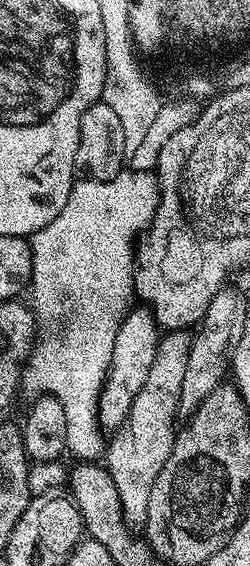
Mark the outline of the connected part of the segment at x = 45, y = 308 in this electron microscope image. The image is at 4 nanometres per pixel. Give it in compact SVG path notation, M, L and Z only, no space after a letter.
M122 170L117 176L111 180L103 182L84 182L88 184L73 183L70 190L70 198L66 198L66 206L62 206L58 210L58 218L54 218L54 222L50 222L46 226L42 226L42 230L38 230L30 238L32 245L32 279L30 281L30 293L32 292L32 300L30 299L30 308L34 313L37 321L48 323L48 327L43 327L42 339L33 347L30 357L30 365L32 364L32 373L25 375L22 380L22 388L31 394L39 394L41 396L53 396L58 398L58 402L62 402L62 410L66 413L66 452L70 457L80 462L96 462L105 455L106 452L106 436L100 426L100 419L96 417L98 414L98 398L100 397L100 387L104 385L104 379L108 373L110 366L110 354L114 354L114 338L118 335L118 326L124 321L125 314L130 311L130 305L134 300L134 245L137 243L138 237L151 224L156 207L160 201L160 188L156 184L155 175L147 172L134 172L131 170Z

